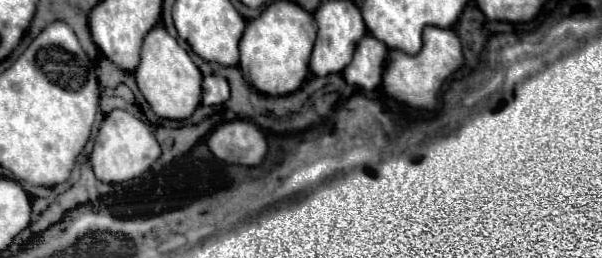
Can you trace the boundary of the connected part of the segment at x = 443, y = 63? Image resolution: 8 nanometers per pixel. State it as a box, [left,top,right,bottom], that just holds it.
[382,27,464,109]

